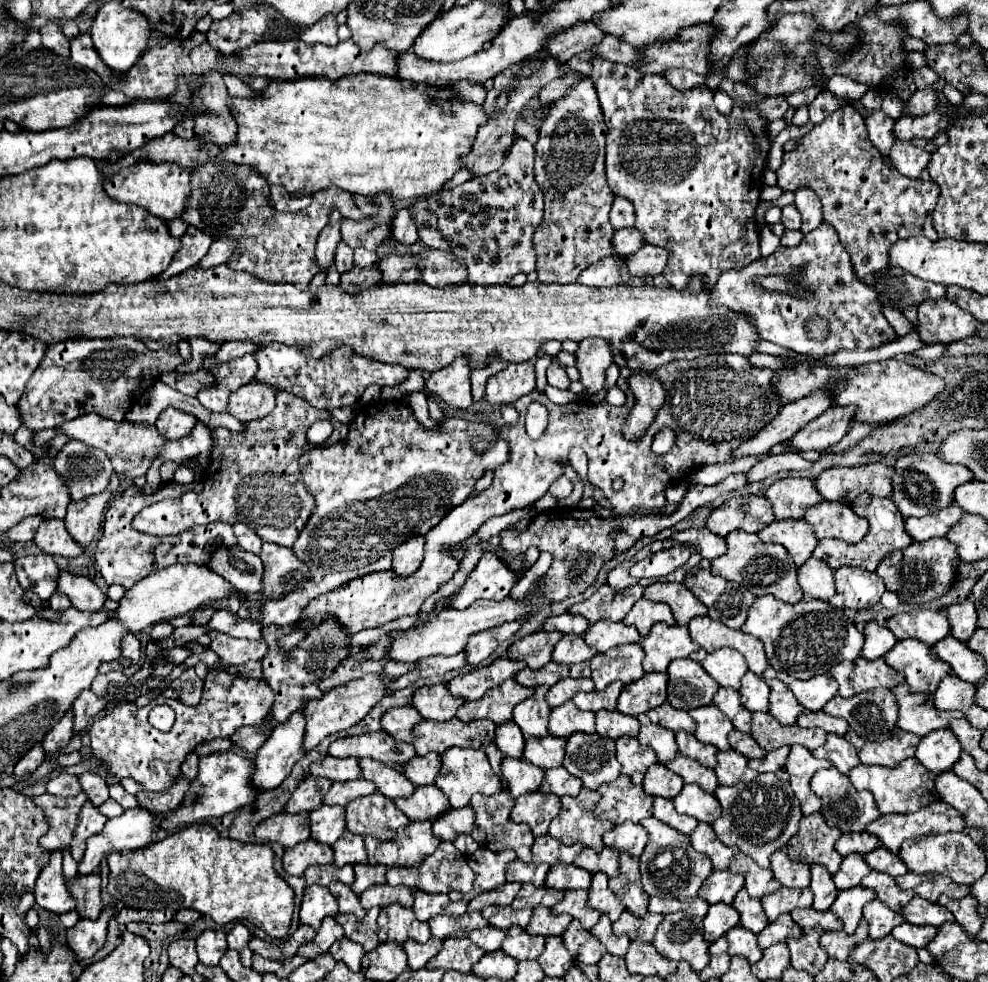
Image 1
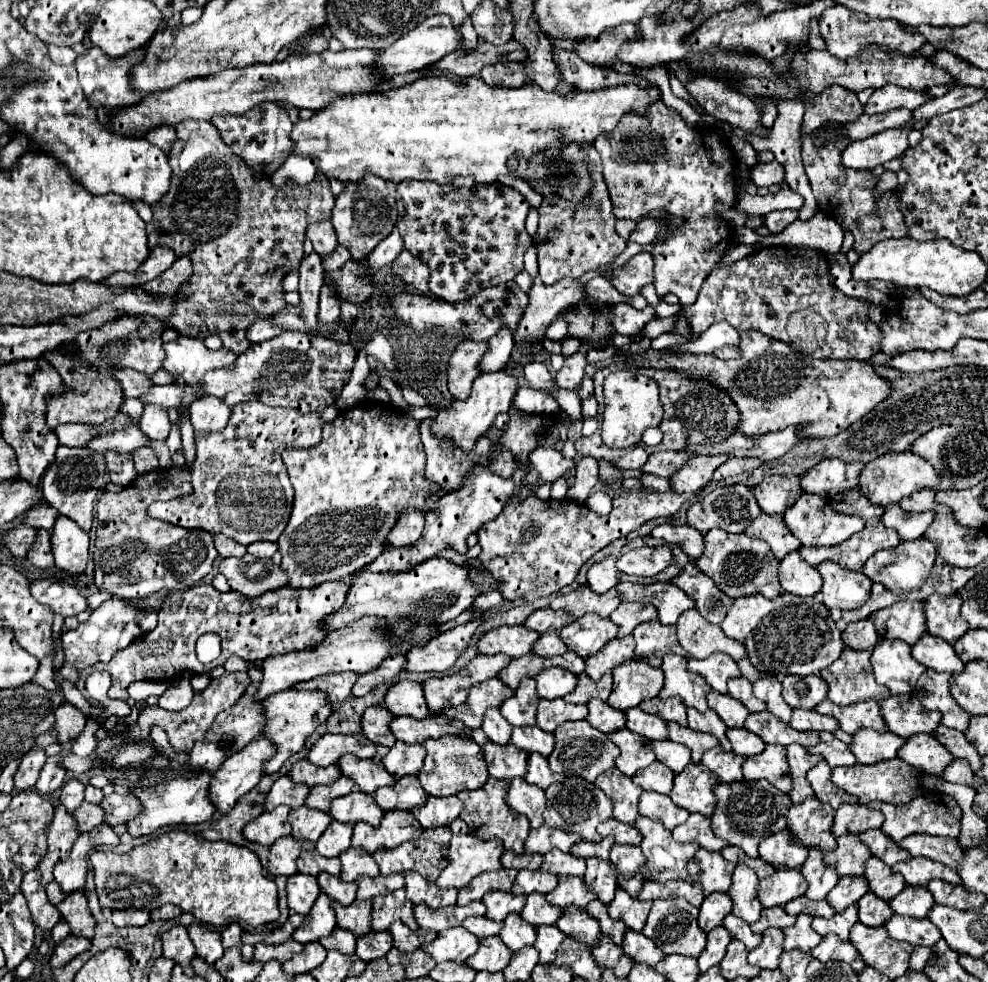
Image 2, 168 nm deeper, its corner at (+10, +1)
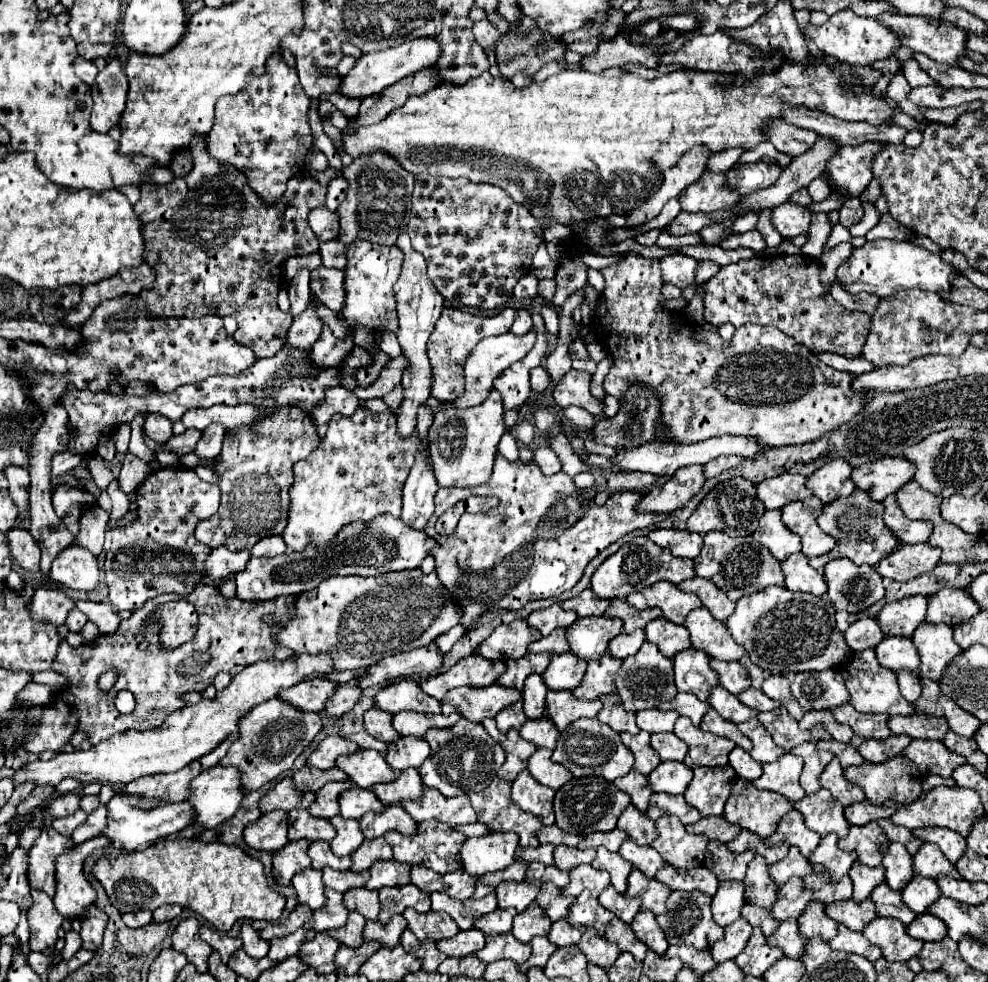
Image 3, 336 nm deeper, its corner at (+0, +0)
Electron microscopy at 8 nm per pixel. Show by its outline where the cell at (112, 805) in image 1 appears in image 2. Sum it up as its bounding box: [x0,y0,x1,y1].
[72,802,104,832]

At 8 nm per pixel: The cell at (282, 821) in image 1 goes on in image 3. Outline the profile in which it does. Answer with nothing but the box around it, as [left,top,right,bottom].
[244,811,288,851]

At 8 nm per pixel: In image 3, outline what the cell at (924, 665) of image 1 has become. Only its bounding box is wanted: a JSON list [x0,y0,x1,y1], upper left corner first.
[874,637,920,675]

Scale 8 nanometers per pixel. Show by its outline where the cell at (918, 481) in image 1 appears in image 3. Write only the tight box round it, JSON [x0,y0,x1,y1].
[852,457,914,501]

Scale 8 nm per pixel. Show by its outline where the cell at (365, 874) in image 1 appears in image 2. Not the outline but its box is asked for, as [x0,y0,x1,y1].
[340,846,380,882]

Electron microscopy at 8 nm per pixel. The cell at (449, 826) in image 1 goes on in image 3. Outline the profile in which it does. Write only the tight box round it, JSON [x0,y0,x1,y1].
[402,787,476,827]

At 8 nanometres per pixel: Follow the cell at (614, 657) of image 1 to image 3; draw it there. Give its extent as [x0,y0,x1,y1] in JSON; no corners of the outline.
[608,629,646,659]

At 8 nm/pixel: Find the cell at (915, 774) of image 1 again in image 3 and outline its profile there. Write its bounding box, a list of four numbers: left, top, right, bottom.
[844,755,924,805]

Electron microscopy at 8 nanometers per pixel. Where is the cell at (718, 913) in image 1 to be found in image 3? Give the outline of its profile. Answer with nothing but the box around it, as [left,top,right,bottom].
[712,883,744,927]

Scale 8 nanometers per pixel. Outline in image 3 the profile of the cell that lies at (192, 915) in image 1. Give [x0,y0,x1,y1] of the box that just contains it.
[154,905,182,923]

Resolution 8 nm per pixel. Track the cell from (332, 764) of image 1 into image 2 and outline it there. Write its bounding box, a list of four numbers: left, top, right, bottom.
[288,760,340,786]

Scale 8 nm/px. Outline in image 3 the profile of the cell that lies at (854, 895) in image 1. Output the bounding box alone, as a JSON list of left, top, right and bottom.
[848,863,884,903]

